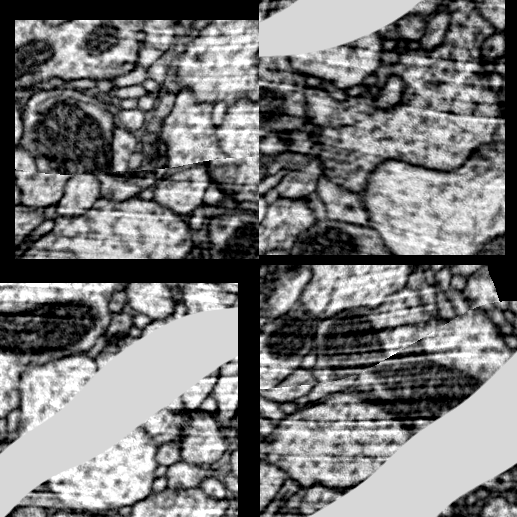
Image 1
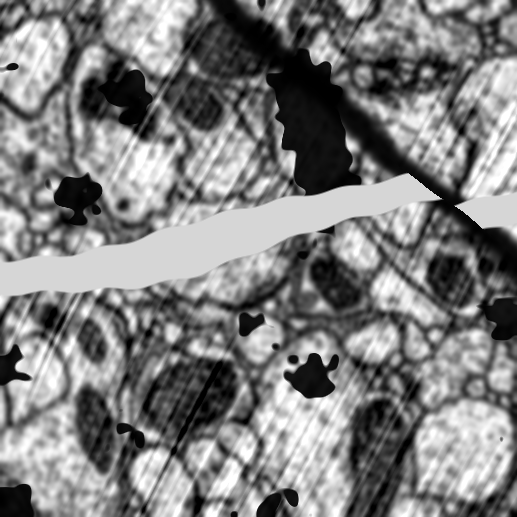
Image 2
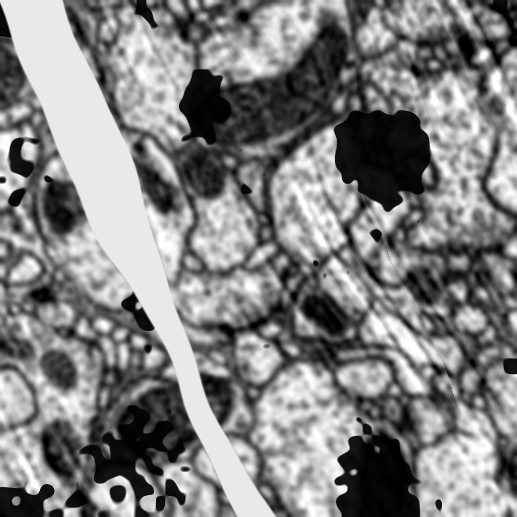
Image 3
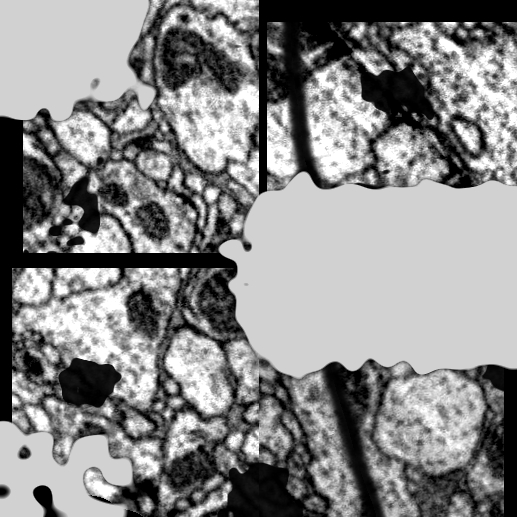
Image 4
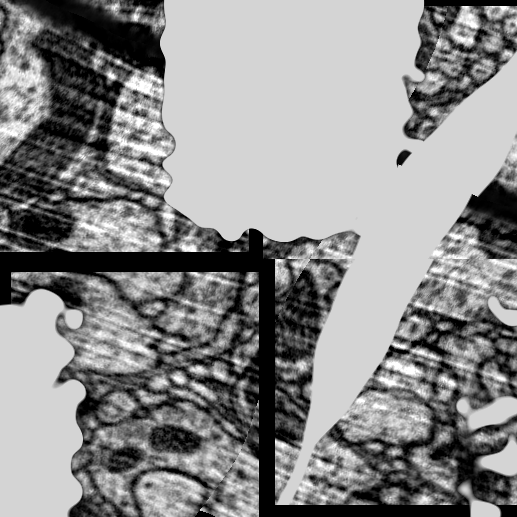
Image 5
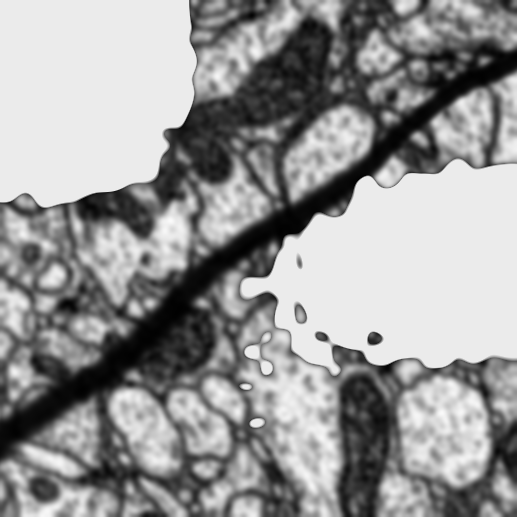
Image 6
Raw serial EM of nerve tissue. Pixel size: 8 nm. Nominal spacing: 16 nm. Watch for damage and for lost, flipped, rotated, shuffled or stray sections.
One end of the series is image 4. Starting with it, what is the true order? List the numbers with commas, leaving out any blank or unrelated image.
4, 5, 3, 1, 6, 2

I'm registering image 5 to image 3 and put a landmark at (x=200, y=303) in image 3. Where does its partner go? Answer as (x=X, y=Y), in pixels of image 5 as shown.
(x=195, y=323)

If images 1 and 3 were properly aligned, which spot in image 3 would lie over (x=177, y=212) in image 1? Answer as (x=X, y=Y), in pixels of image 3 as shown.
(x=280, y=366)

